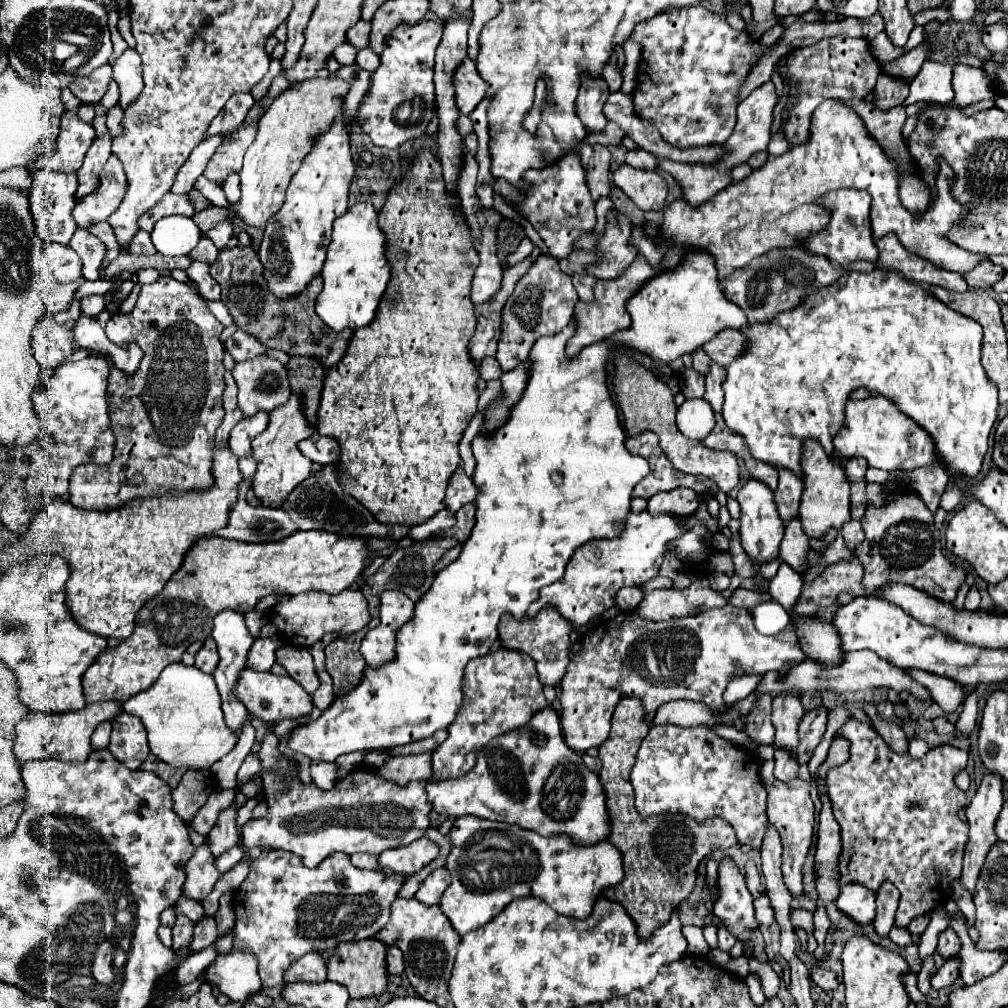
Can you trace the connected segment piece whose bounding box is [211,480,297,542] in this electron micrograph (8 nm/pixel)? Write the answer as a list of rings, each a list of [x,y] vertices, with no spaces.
[[[249,480],[239,484],[239,498],[229,510],[229,522],[225,528],[211,532],[213,536],[241,542],[277,542],[297,530],[289,524],[289,516],[283,512],[265,506],[251,506],[245,498],[249,488]]]

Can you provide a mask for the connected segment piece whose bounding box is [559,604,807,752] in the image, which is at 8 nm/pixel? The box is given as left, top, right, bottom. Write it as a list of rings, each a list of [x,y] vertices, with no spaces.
[[[735,606],[711,608],[697,616],[677,618],[669,622],[641,620],[635,612],[619,612],[611,620],[599,622],[587,634],[581,636],[577,644],[571,646],[567,674],[561,680],[561,730],[565,742],[575,752],[585,752],[593,746],[601,746],[611,728],[611,716],[615,706],[623,698],[639,698],[643,702],[645,714],[655,714],[655,710],[671,700],[697,700],[705,702],[713,710],[723,710],[725,702],[721,698],[727,684],[737,676],[763,676],[769,670],[779,670],[791,664],[801,664],[807,654],[801,648],[797,628],[789,624],[775,636],[763,636],[753,626],[751,612]]]

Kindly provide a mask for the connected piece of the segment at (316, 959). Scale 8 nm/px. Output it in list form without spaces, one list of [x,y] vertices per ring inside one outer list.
[[[309,952],[297,964],[291,964],[285,972],[285,982],[325,982],[327,980],[327,962],[321,954]]]

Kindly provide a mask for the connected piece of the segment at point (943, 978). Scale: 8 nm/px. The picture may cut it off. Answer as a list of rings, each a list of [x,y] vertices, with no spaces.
[[[959,956],[947,958],[943,962],[943,966],[931,976],[931,986],[935,990],[943,990],[943,988],[951,988],[957,980],[959,980],[959,970],[961,970],[961,960]]]

